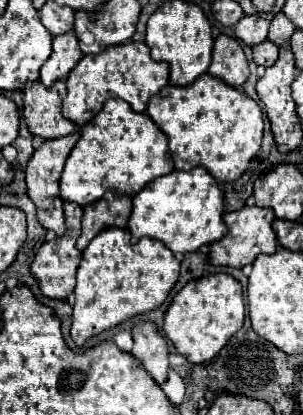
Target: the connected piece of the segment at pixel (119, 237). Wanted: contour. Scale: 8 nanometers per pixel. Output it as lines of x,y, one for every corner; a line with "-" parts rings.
122,228
102,230
84,250
76,274
76,306
72,314
72,340
82,346
92,336
110,330
128,318
158,308
174,288
180,272
176,256
158,244
158,240
130,240
130,232

